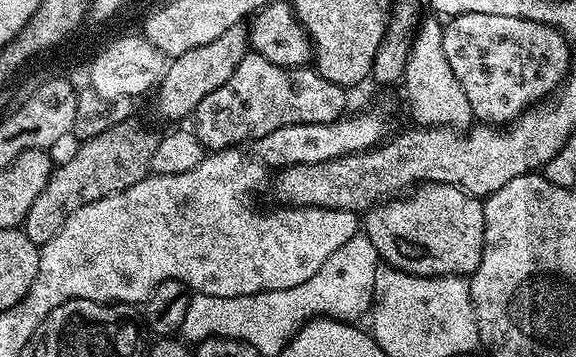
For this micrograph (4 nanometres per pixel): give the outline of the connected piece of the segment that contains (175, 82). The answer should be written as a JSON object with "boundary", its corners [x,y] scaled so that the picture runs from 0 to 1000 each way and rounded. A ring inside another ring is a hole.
{"boundary":[[[420,64],[398,73],[398,84],[391,84],[391,95],[384,95],[384,106],[370,106],[370,118],[356,118],[356,129],[342,129],[335,140],[321,140],[321,151],[302,160],[288,182],[276,224],[269,269],[269,303],[276,311],[276,325],[283,336],[311,336],[304,342],[318,342],[318,333],[330,328],[337,317],[339,303],[349,286],[349,275],[356,275],[356,263],[370,263],[370,252],[377,252],[377,241],[387,238],[405,210],[405,196],[411,196],[411,185],[418,174],[418,162],[425,162],[432,143],[432,90]]]}

